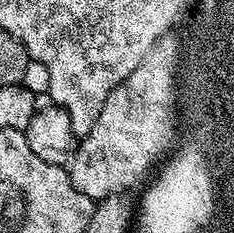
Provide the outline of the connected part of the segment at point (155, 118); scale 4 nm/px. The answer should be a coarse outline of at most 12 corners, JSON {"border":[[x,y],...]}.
{"border":[[159,37],[66,171],[98,203],[176,144],[181,41]]}

